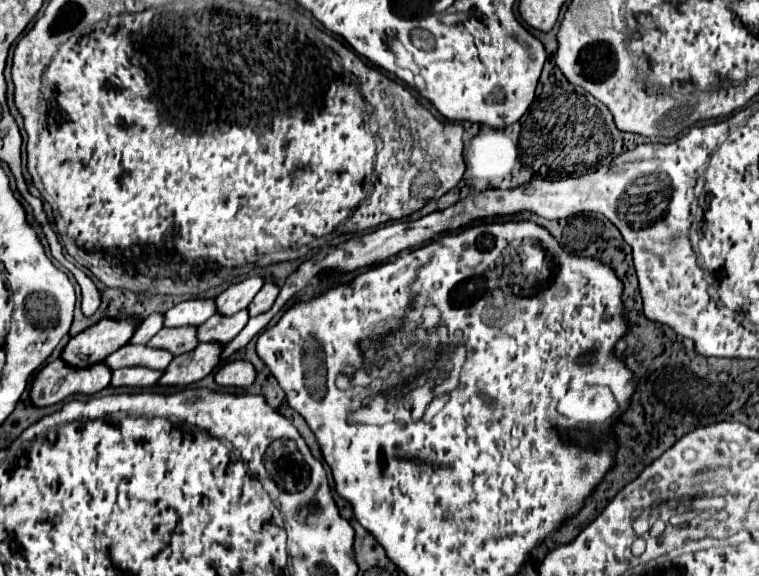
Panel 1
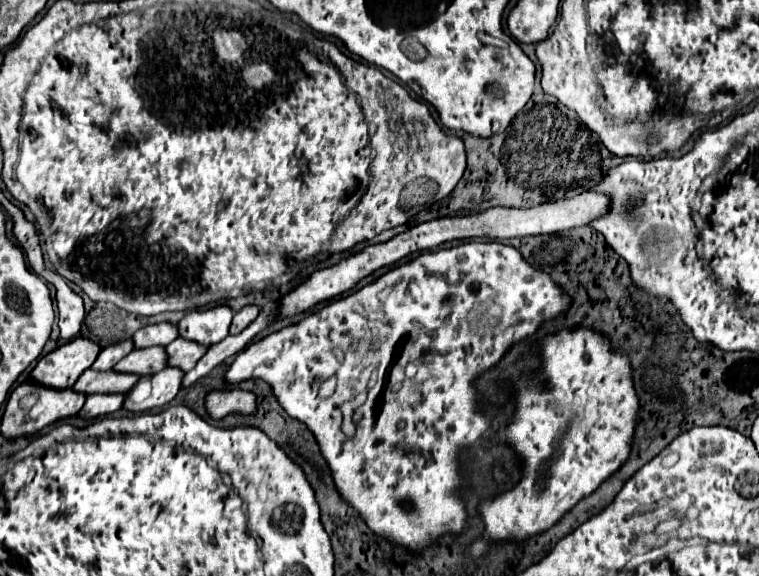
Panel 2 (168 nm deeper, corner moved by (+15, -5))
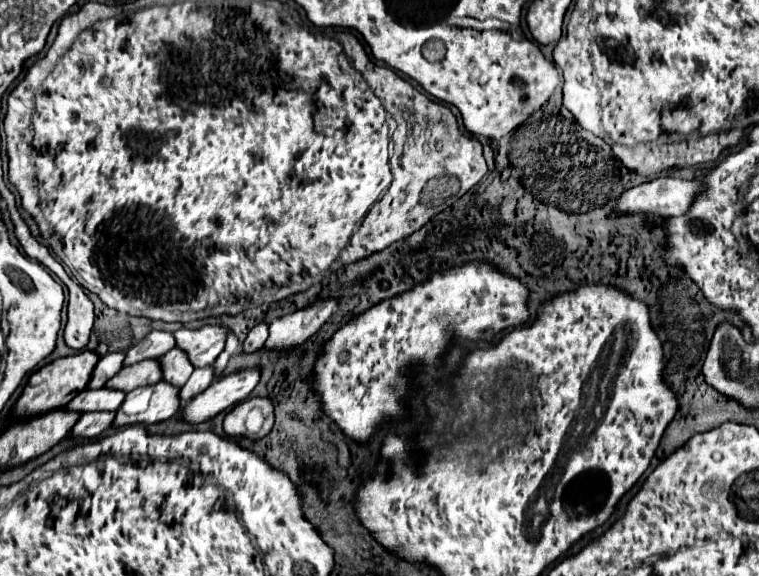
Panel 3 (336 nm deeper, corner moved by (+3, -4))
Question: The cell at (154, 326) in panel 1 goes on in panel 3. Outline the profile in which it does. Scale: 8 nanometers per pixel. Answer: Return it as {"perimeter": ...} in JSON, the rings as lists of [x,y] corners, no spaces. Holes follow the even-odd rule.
{"perimeter":[[[108,353],[104,357],[98,359],[94,371],[92,371],[92,379],[88,381],[86,389],[100,389],[106,385],[106,381],[118,373],[122,369],[122,361],[124,361],[124,353]]]}

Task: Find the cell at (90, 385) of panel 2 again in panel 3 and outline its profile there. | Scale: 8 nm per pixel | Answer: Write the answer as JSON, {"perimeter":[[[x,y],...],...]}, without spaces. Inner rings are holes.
{"perimeter":[[[94,389],[94,391],[82,391],[78,393],[68,405],[68,411],[78,411],[78,413],[90,413],[90,411],[116,411],[122,401],[124,393],[114,391],[114,389]]]}

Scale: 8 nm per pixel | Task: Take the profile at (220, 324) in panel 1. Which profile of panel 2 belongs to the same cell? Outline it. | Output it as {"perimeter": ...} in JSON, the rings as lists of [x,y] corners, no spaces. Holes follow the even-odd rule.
{"perimeter":[[[178,336],[166,346],[166,350],[168,350],[168,366],[180,366],[184,372],[188,372],[196,366],[200,356],[206,352],[206,346]]]}

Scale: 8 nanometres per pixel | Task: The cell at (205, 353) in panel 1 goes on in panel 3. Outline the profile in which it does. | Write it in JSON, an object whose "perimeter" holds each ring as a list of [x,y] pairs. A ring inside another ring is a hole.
{"perimeter":[[[160,381],[152,389],[150,405],[144,413],[138,415],[124,415],[122,409],[116,411],[112,427],[128,427],[128,425],[154,425],[170,419],[180,409],[178,399],[178,387],[168,385],[166,381]]]}

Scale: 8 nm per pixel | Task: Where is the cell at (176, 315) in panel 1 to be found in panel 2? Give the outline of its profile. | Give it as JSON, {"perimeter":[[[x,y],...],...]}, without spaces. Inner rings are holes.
{"perimeter":[[[172,322],[148,324],[132,336],[136,348],[146,348],[146,346],[156,346],[156,344],[168,346],[168,342],[172,342],[174,338],[178,338],[178,326]]]}

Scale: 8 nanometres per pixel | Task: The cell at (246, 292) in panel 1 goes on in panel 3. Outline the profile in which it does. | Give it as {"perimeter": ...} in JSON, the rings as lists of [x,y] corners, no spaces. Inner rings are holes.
{"perimeter":[[[202,327],[202,329],[178,329],[174,333],[176,347],[182,349],[194,367],[208,367],[216,361],[224,349],[228,331],[224,327]]]}

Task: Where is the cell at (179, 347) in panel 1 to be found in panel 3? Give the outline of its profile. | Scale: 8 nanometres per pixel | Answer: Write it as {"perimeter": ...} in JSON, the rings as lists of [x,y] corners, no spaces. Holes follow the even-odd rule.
{"perimeter":[[[156,359],[152,361],[140,361],[136,365],[130,365],[128,369],[120,369],[112,379],[108,379],[108,389],[118,389],[124,393],[130,393],[144,385],[156,385],[162,379],[160,365]]]}

